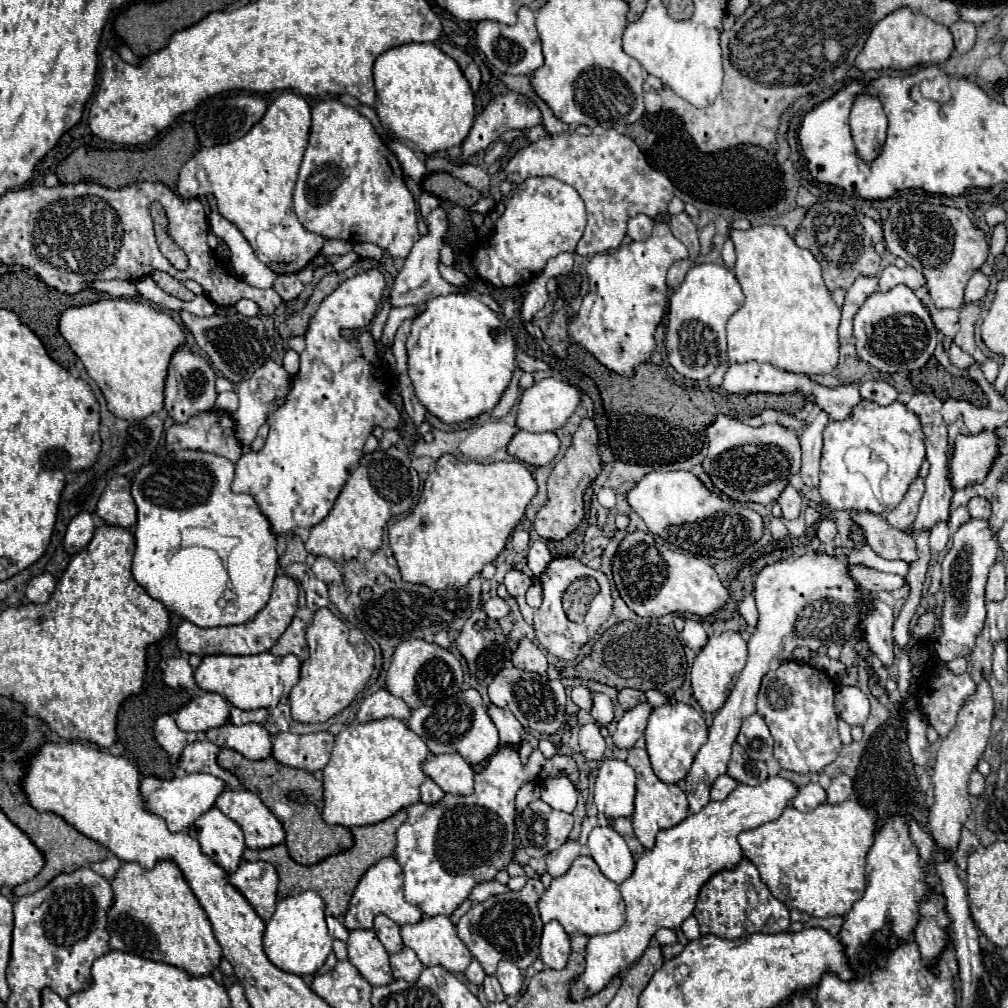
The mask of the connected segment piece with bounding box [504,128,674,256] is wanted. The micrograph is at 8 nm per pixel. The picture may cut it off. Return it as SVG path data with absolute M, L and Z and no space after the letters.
M614 128L598 134L568 130L542 138L518 150L506 164L504 172L514 184L520 184L530 176L556 176L576 188L588 212L586 236L580 238L576 248L580 256L592 256L618 248L626 236L626 222L632 216L648 214L650 218L656 218L666 212L668 202L674 196L674 184L646 162L646 156L632 138L616 132Z

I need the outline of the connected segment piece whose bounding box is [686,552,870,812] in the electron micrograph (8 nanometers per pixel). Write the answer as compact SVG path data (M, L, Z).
M808 552L796 560L780 560L766 566L754 586L754 598L758 606L758 628L748 642L748 662L738 676L728 700L714 716L708 742L698 750L694 764L686 776L686 796L690 812L700 812L710 802L712 782L726 772L732 744L740 732L742 720L756 712L756 696L764 674L792 658L794 648L806 646L818 650L820 646L860 640L860 626L870 612L870 604L864 594L858 594L858 582L850 576L850 564L846 556L830 556Z

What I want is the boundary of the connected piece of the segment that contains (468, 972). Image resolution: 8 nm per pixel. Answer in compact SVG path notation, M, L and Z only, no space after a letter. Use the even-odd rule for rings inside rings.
M472 960L470 962L470 966L462 972L464 974L464 978L468 980L468 982L472 982L472 984L482 984L482 980L484 980L484 970L482 970L482 966L478 964L478 960Z

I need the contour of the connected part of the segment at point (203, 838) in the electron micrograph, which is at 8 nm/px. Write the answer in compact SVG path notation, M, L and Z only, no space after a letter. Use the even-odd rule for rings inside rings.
M210 808L188 828L188 834L200 842L202 852L218 866L230 874L236 872L246 844L242 828L232 818L218 808Z

